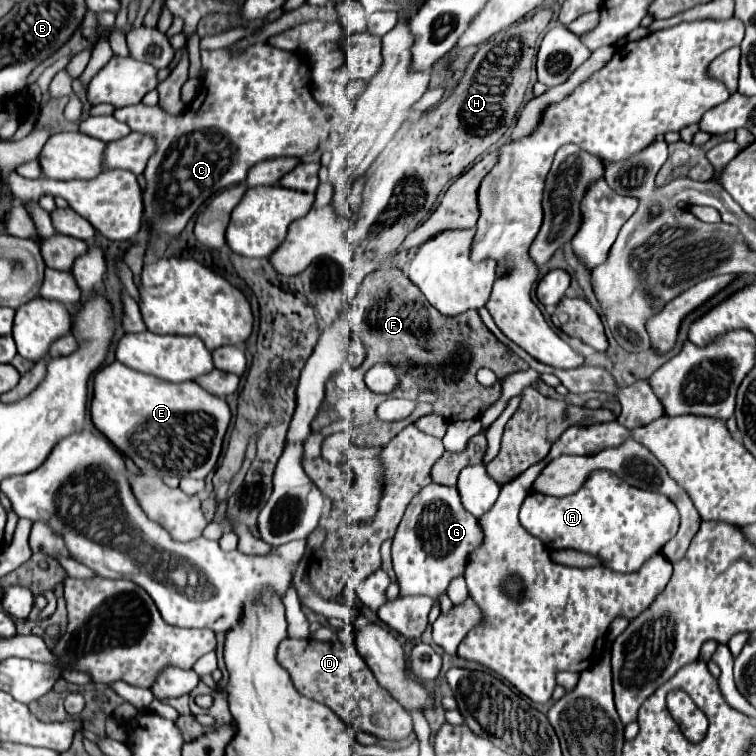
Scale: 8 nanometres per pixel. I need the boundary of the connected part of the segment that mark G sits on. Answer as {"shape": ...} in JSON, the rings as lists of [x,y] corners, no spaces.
{"shape":[[[438,483],[426,485],[408,505],[392,539],[392,565],[400,595],[428,595],[438,601],[448,583],[464,573],[466,557],[482,543],[478,519],[462,509],[456,487]]]}

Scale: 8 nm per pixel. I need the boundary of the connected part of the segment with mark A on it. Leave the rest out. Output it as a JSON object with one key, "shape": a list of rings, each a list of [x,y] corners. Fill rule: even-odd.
{"shape":[[[592,471],[580,491],[568,497],[550,497],[530,491],[520,509],[522,527],[536,535],[550,551],[576,549],[606,561],[606,567],[630,573],[638,571],[646,559],[660,553],[664,543],[678,531],[680,515],[676,505],[662,493],[628,485],[612,471]]]}

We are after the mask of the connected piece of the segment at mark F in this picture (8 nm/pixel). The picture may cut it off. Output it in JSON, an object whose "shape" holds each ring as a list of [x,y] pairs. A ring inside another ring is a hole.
{"shape":[[[392,265],[372,271],[362,281],[354,305],[356,317],[352,319],[352,331],[362,337],[368,357],[360,367],[344,369],[340,375],[358,381],[358,401],[352,407],[352,427],[348,431],[358,447],[384,447],[406,425],[428,413],[442,415],[446,421],[476,419],[500,397],[500,379],[504,379],[508,373],[528,369],[524,359],[520,359],[512,349],[508,349],[490,333],[478,311],[466,311],[458,317],[444,317],[426,301],[422,291],[410,283],[408,275],[400,267]],[[380,361],[390,361],[398,369],[400,385],[392,395],[376,395],[362,383],[364,373]],[[480,367],[488,367],[496,373],[498,381],[492,387],[484,387],[476,381],[476,371]],[[420,389],[436,391],[438,401],[416,403],[416,409],[410,413],[410,417],[402,421],[390,423],[376,417],[376,409],[382,403],[382,397],[410,397],[416,401]]]}

